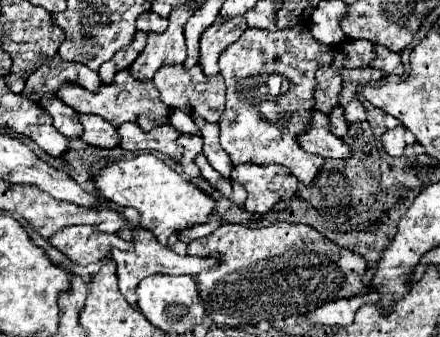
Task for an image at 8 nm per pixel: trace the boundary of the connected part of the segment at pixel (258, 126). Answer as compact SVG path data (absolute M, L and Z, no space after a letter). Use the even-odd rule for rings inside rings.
M302 25L286 31L246 29L244 35L220 55L220 73L226 81L226 109L218 121L220 145L234 165L280 163L306 185L316 177L324 159L306 153L296 137L304 131L314 111L314 73L332 61L332 47L314 39L310 27ZM282 79L286 79L286 95L282 93ZM272 103L272 115L264 115Z

